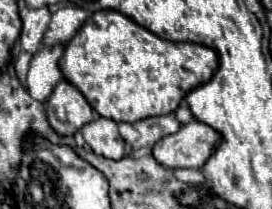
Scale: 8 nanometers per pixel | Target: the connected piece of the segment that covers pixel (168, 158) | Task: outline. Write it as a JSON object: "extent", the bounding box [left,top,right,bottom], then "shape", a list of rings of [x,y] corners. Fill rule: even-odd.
{"extent":[152,121,222,169],"shape":[[[194,121],[182,125],[178,133],[164,137],[152,149],[154,159],[170,169],[202,167],[214,149],[220,145],[222,135],[206,123]]]}

